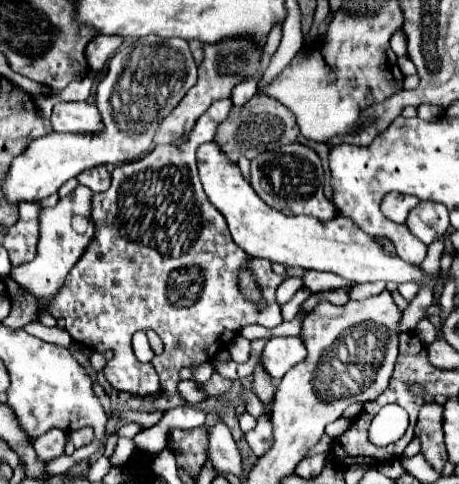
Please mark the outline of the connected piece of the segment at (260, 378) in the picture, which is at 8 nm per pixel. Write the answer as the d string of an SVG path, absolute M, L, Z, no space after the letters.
M257 365L257 369L255 369L255 381L253 381L253 385L255 385L255 395L263 401L263 405L267 405L269 407L269 401L273 399L273 389L275 389L275 381L269 381L269 375L261 369L261 365Z

